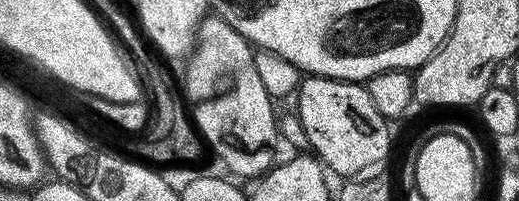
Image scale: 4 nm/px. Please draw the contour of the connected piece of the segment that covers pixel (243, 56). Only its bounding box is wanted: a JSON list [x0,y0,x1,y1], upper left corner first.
[185,17,278,178]

